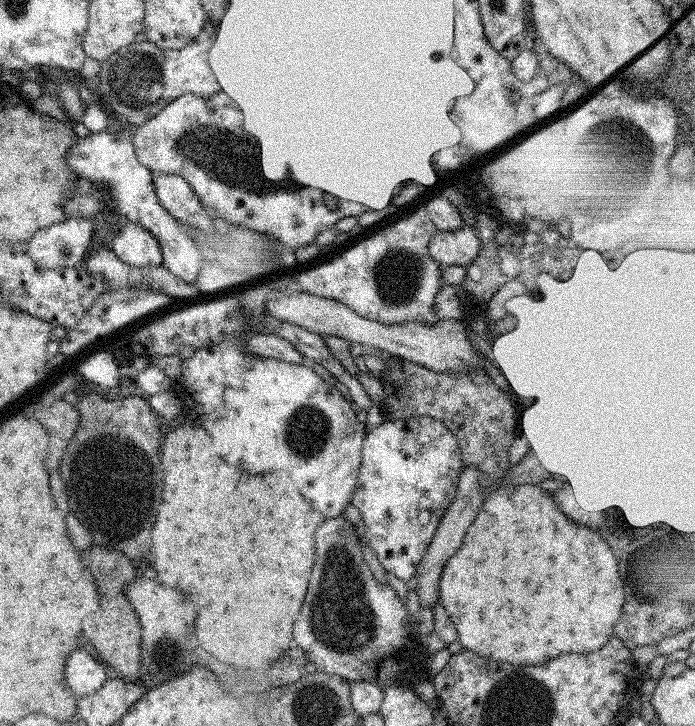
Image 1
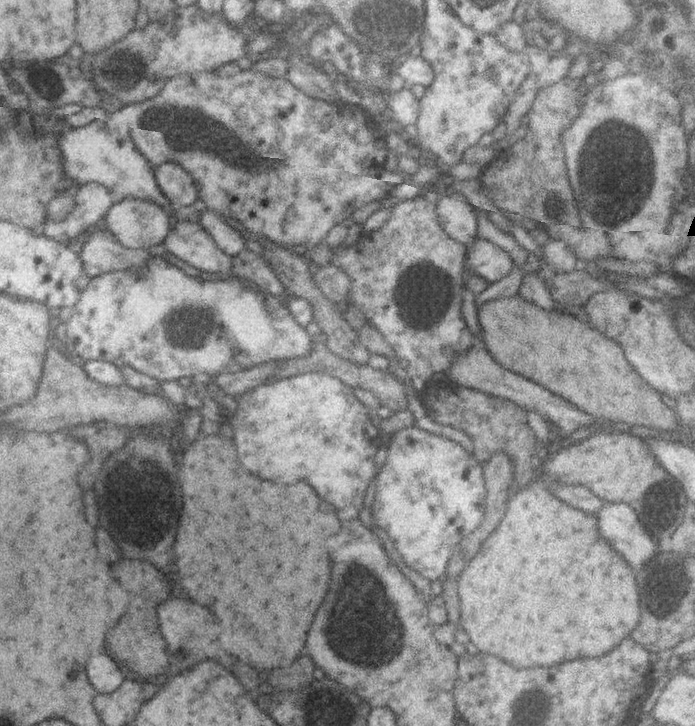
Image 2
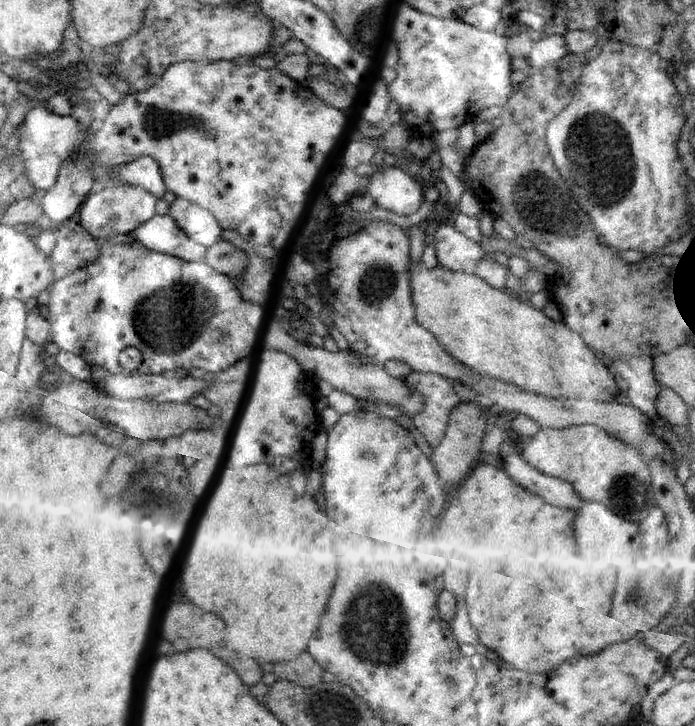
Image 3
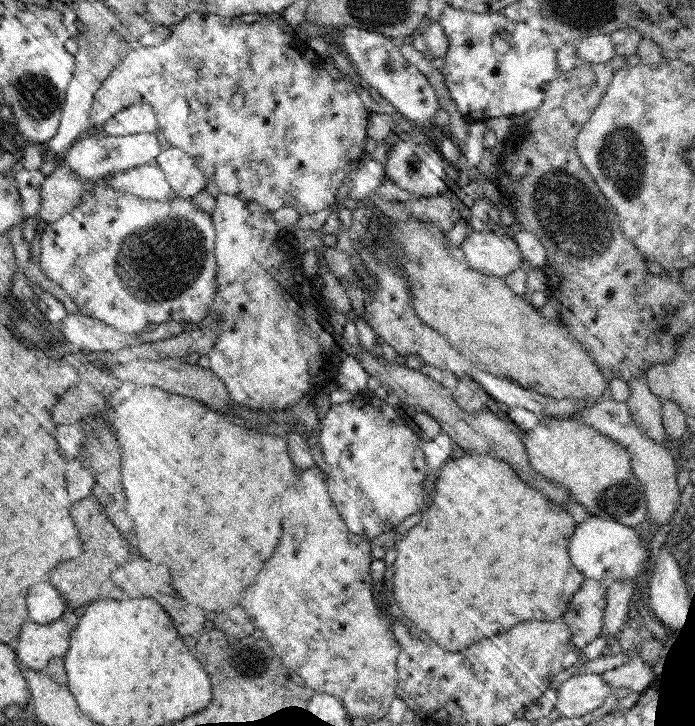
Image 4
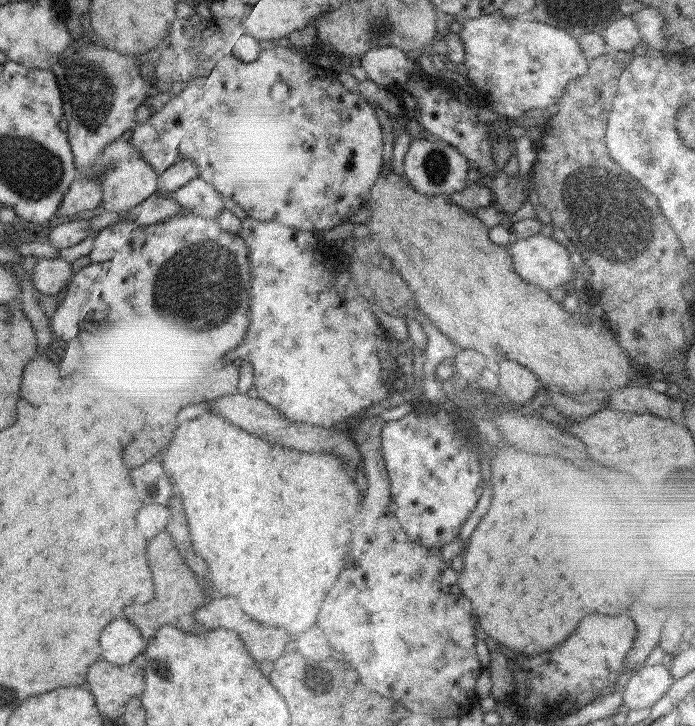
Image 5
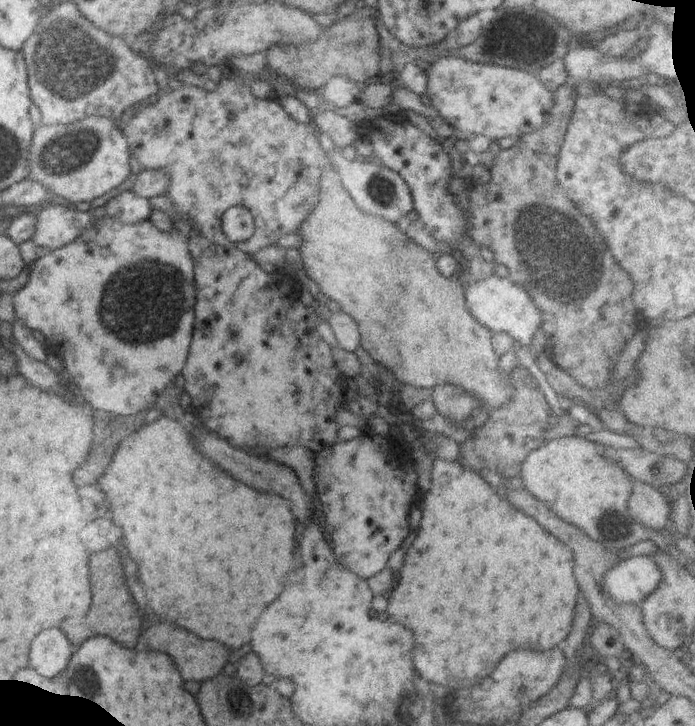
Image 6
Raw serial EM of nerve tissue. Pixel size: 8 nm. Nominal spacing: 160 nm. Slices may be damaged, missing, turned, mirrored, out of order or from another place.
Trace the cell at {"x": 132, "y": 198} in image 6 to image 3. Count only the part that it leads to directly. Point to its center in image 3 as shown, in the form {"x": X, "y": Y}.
{"x": 200, "y": 225}

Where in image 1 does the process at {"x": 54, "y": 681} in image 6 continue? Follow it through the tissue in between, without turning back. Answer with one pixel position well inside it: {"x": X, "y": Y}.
{"x": 108, "y": 707}

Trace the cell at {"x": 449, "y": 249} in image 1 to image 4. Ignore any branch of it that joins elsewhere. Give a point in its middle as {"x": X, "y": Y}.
{"x": 496, "y": 254}

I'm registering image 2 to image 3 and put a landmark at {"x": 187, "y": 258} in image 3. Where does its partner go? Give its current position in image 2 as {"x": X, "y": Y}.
{"x": 206, "y": 261}

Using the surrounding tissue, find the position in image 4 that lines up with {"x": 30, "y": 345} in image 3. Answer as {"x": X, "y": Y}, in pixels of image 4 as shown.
{"x": 16, "y": 285}

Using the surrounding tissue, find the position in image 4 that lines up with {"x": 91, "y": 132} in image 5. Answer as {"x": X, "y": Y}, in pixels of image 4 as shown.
{"x": 95, "y": 60}

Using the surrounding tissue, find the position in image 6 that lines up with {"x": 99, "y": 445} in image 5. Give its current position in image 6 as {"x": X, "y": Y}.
{"x": 31, "y": 461}

